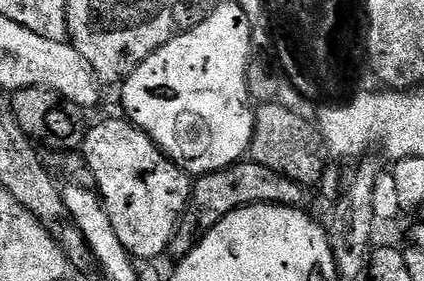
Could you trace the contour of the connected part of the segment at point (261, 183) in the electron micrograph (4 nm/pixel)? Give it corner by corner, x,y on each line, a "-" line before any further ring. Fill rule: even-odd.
242,159
225,169
204,174
198,181
201,182
198,185
196,182
195,185
196,200
182,215
167,250
168,256
173,256
173,259
185,257
197,246
198,240
209,233
211,227
215,227
218,219
245,205
286,205
292,209
305,209
308,206
306,186
295,183
292,177
279,175
271,171
271,167
263,167
251,159

